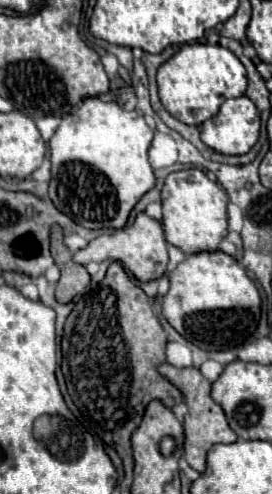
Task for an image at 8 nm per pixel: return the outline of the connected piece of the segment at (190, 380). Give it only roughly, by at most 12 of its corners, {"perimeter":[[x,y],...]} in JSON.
{"perimeter":[[159,367],[183,393],[185,459],[199,473],[215,443],[233,443],[211,383],[195,367]]}

